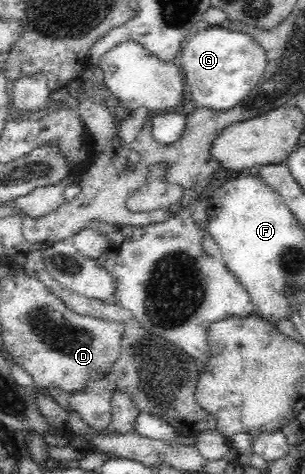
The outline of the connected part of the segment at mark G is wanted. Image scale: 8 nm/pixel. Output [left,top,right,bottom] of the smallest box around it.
[181,26,268,111]

